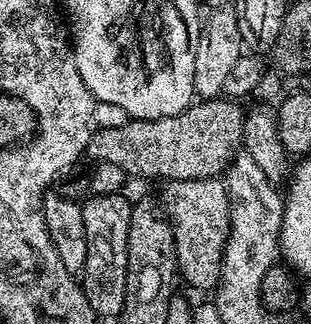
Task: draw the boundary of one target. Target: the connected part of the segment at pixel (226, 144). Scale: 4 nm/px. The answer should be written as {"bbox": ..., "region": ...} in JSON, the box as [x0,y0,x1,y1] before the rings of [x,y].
{"bbox":[86,98,244,180],"region":[[[203,98],[192,103],[184,112],[175,116],[166,116],[156,120],[137,120],[129,118],[125,126],[109,126],[99,128],[91,136],[86,155],[92,156],[92,161],[121,166],[128,177],[144,176],[147,180],[209,180],[219,178],[227,171],[228,164],[235,159],[243,143],[244,109],[238,103],[226,98]]]}

